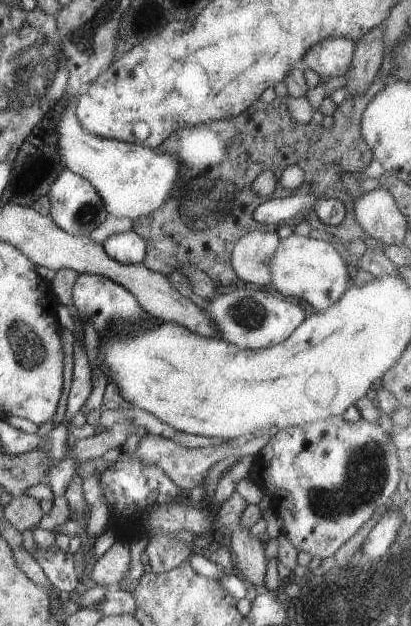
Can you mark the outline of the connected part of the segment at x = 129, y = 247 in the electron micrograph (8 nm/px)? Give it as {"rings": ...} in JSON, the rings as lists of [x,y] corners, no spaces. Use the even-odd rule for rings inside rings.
{"rings":[[[134,231],[112,235],[102,246],[109,257],[125,265],[139,265],[147,253],[145,240]]]}

